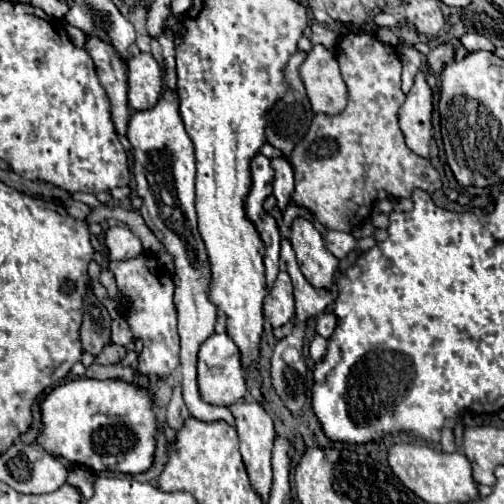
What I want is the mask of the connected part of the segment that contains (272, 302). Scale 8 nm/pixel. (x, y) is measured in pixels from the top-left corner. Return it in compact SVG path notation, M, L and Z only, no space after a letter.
M279 272L273 288L265 298L265 318L271 322L273 328L287 324L295 314L295 298L293 298L293 284L287 272Z

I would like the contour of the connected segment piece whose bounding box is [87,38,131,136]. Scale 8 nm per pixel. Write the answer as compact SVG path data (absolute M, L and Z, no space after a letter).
M87 38L87 52L91 54L95 68L97 68L99 82L111 100L111 116L113 116L117 134L125 136L129 116L131 116L129 102L127 102L127 88L129 88L127 74L123 72L125 64L115 54L113 46L109 46L97 38Z

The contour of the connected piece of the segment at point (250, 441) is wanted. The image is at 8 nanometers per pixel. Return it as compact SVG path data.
M235 402L229 406L229 410L235 416L235 426L241 442L241 456L247 466L247 474L251 478L253 488L263 496L267 502L269 490L271 490L271 450L273 450L273 440L275 440L275 428L271 416L263 410L259 402Z

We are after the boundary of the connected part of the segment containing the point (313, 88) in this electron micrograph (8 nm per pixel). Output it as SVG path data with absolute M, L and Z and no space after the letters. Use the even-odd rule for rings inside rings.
M315 44L299 72L313 112L329 116L343 112L347 104L347 86L341 78L335 50Z

